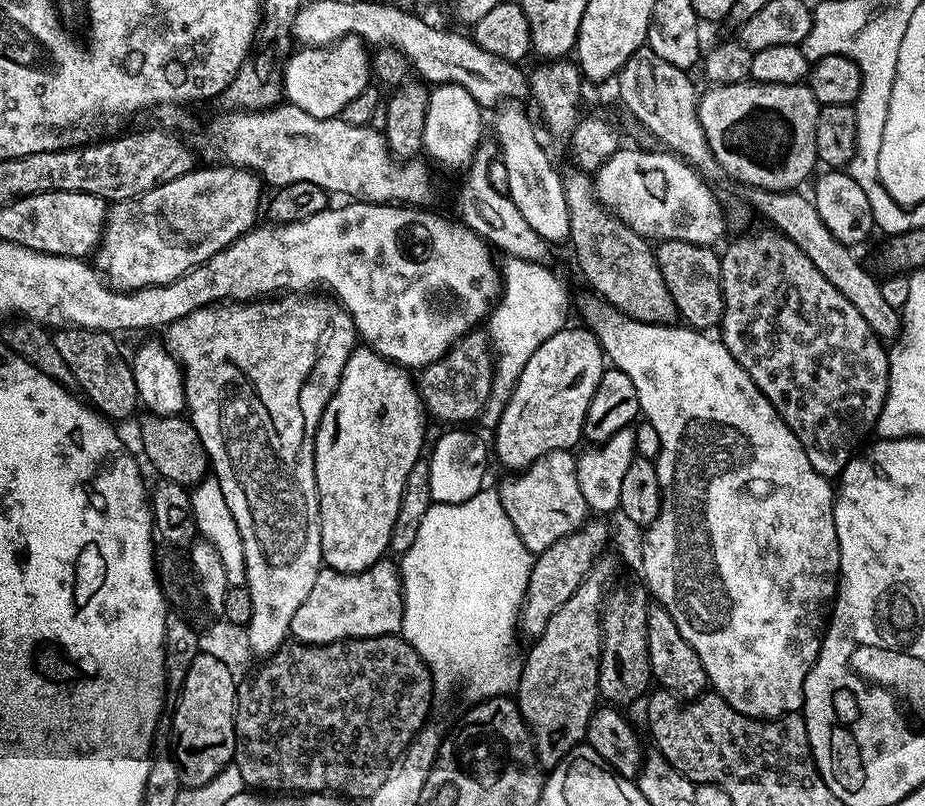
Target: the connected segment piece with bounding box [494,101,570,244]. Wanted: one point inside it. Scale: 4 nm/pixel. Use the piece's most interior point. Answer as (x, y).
(537, 189)

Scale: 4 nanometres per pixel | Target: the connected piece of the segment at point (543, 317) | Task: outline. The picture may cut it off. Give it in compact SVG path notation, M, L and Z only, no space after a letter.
M505 259L502 264L502 291L486 320L486 331L491 343L496 361L496 376L492 380L492 393L488 399L488 405L484 407L482 421L488 430L495 429L500 420L504 407L506 406L522 370L526 370L526 362L530 362L534 350L546 342L554 334L558 334L560 329L569 323L568 320L568 292L564 289L564 284L556 276L548 276L548 264L541 262L535 264L530 260Z

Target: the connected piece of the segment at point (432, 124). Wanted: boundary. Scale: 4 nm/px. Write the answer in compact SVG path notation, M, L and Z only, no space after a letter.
M437 84L429 91L426 108L426 134L423 151L428 152L429 161L437 160L444 168L467 169L476 156L476 149L482 143L480 135L484 132L482 109L462 86L453 84Z

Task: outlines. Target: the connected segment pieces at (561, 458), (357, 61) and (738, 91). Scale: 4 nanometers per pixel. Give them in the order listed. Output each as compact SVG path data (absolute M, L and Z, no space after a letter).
M571 451L546 454L530 467L509 476L512 477L498 485L500 501L526 550L534 554L545 552L554 542L577 532L589 519L586 498L582 498L582 490L578 487L576 456Z
M347 36L345 40L339 40L336 44L330 44L327 48L305 48L293 51L292 55L284 61L282 65L282 79L284 82L283 99L289 104L298 106L306 110L314 118L339 117L340 111L346 106L346 102L351 102L353 98L358 98L362 90L370 86L370 81L374 76L374 64L370 59L370 52L364 41L357 40L354 36Z
M746 79L739 84L718 84L708 89L708 93L699 97L700 122L702 130L706 130L706 142L710 142L710 150L714 158L718 158L725 177L728 175L748 188L791 192L799 189L800 183L817 171L816 123L822 105L816 101L807 83L758 84Z

